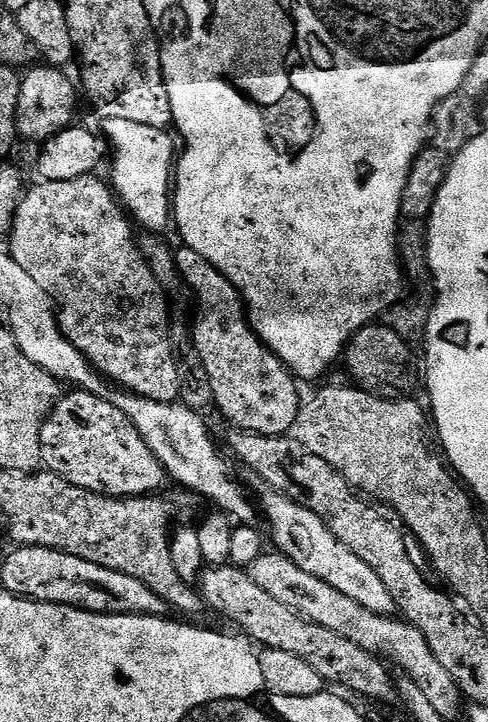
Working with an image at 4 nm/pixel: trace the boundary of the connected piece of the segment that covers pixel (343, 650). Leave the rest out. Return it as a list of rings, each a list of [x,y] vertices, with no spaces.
[[[231,562],[205,567],[198,581],[198,591],[207,607],[209,604],[218,615],[237,624],[241,628],[239,631],[249,641],[257,645],[260,643],[264,648],[286,650],[289,654],[303,658],[308,665],[314,666],[314,670],[318,670],[318,674],[322,674],[329,685],[349,688],[354,695],[377,700],[380,704],[397,702],[397,681],[392,681],[392,676],[388,673],[389,665],[381,657],[375,656],[370,650],[362,650],[358,642],[350,642],[350,638],[342,638],[342,634],[334,634],[334,630],[326,630],[326,626],[318,626],[290,610],[290,606],[276,601],[254,582],[251,571],[237,568]]]

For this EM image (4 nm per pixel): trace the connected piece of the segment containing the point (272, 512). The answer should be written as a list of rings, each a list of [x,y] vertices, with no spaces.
[[[272,494],[269,497],[268,520],[272,523],[272,540],[276,543],[273,545],[282,555],[293,560],[302,570],[306,570],[306,574],[314,574],[314,578],[322,578],[322,582],[334,586],[338,594],[354,598],[358,606],[366,606],[366,610],[374,614],[397,615],[394,597],[390,590],[386,590],[382,578],[378,578],[378,573],[370,570],[370,566],[366,566],[366,562],[362,562],[362,558],[358,558],[358,554],[354,554],[354,550],[350,550],[346,542],[338,542],[326,522],[322,522],[322,518],[314,514],[314,510],[306,510],[306,506],[283,494]]]

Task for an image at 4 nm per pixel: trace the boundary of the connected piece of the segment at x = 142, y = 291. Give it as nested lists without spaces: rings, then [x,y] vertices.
[[[99,175],[83,176],[82,178],[74,178],[73,180],[45,180],[41,179],[40,184],[36,184],[25,191],[24,197],[20,200],[20,205],[16,211],[16,217],[12,223],[12,231],[10,233],[10,241],[12,240],[12,248],[10,254],[14,258],[14,262],[18,262],[23,270],[33,278],[42,290],[51,297],[52,301],[58,307],[58,323],[60,328],[71,344],[84,355],[89,362],[94,364],[100,372],[104,374],[112,382],[124,391],[142,398],[153,399],[158,403],[174,403],[180,399],[180,378],[178,376],[178,366],[175,365],[174,350],[171,348],[171,327],[168,322],[168,300],[164,297],[164,288],[161,277],[153,272],[152,267],[148,265],[142,253],[140,253],[140,245],[137,237],[132,237],[132,228],[134,224],[126,215],[125,209],[122,207],[115,191],[107,183],[104,184],[99,180]]]

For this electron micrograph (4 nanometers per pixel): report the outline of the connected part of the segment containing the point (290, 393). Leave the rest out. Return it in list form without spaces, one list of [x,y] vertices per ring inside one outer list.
[[[181,247],[176,266],[181,273],[184,271],[185,282],[192,287],[194,304],[204,304],[208,316],[212,316],[212,320],[194,320],[191,334],[213,386],[215,411],[220,411],[233,429],[242,432],[259,436],[289,435],[302,407],[301,385],[261,340],[257,344],[244,344],[244,336],[248,336],[244,327],[249,323],[246,308],[236,308],[240,293],[228,288],[222,290],[221,273],[194,250]]]

